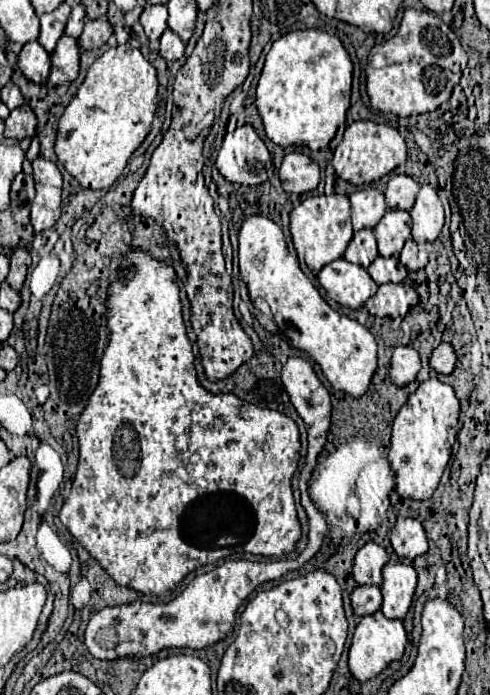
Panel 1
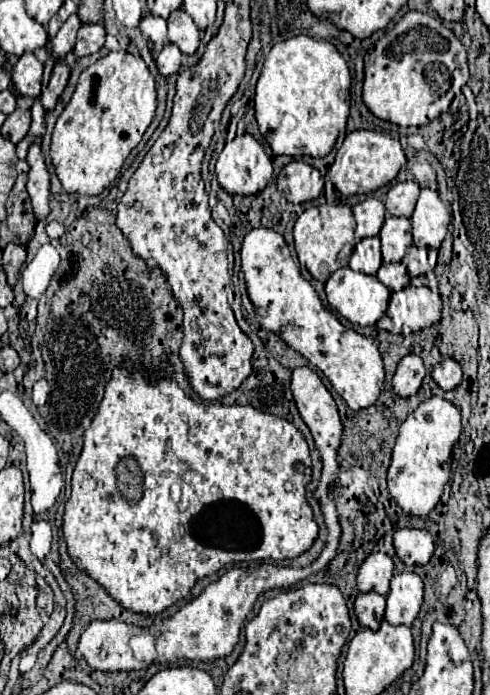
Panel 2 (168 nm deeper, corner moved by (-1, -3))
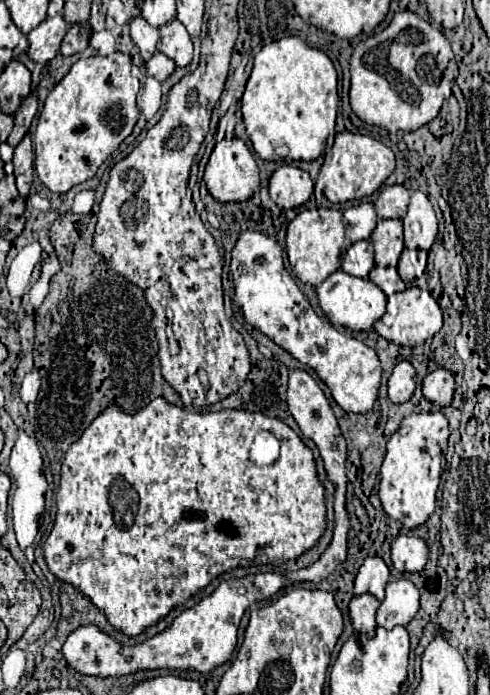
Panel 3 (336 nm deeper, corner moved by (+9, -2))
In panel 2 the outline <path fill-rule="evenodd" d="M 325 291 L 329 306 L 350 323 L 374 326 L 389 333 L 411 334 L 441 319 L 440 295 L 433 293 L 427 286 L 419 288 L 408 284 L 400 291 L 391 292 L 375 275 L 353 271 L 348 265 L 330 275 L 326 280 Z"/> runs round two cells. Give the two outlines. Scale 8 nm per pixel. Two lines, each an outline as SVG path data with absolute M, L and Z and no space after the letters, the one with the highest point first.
M347 265L334 271L326 280L325 294L331 308L335 309L342 317L345 317L350 323L361 326L377 326L377 321L386 314L388 302L391 297L391 291L385 287L375 275L366 275L353 271Z
M410 284L400 291L391 292L386 314L377 321L377 328L394 334L411 334L430 327L441 319L442 302L439 293L433 293L427 286L414 287Z

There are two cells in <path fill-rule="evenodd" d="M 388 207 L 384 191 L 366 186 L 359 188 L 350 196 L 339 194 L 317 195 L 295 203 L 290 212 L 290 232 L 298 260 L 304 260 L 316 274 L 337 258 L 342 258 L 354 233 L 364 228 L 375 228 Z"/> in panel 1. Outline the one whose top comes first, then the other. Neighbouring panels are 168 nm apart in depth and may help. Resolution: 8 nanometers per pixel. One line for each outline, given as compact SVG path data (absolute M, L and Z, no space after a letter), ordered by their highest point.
M362 187L349 197L354 233L364 228L375 228L388 209L384 191L378 188Z
M339 194L317 195L295 203L290 212L290 232L298 260L304 260L316 274L337 258L342 258L354 236L350 215L350 197Z

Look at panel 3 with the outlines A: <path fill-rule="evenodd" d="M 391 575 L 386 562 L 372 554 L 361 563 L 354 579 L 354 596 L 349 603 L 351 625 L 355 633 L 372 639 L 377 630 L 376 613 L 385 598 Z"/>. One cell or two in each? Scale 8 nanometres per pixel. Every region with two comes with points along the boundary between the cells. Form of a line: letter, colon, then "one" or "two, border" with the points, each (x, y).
A: two, border (354, 595), (366, 592), (371, 593), (380, 602)

